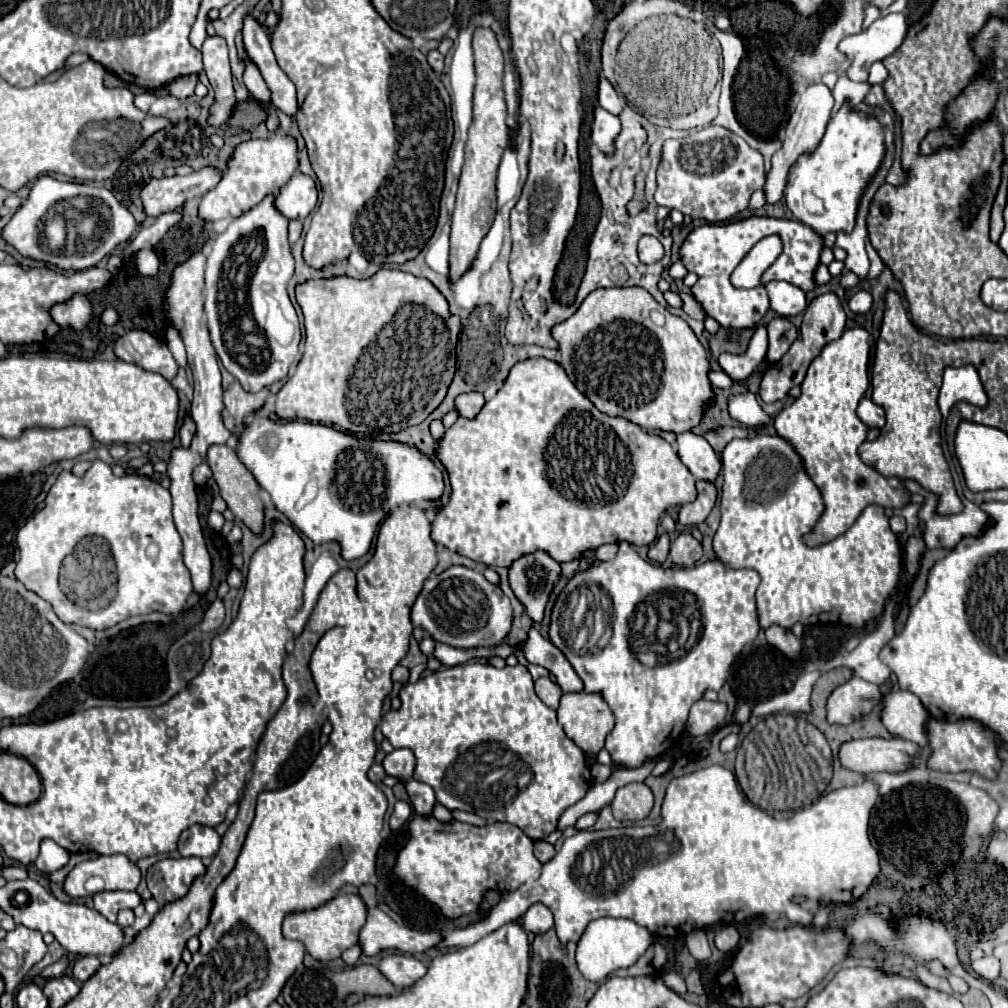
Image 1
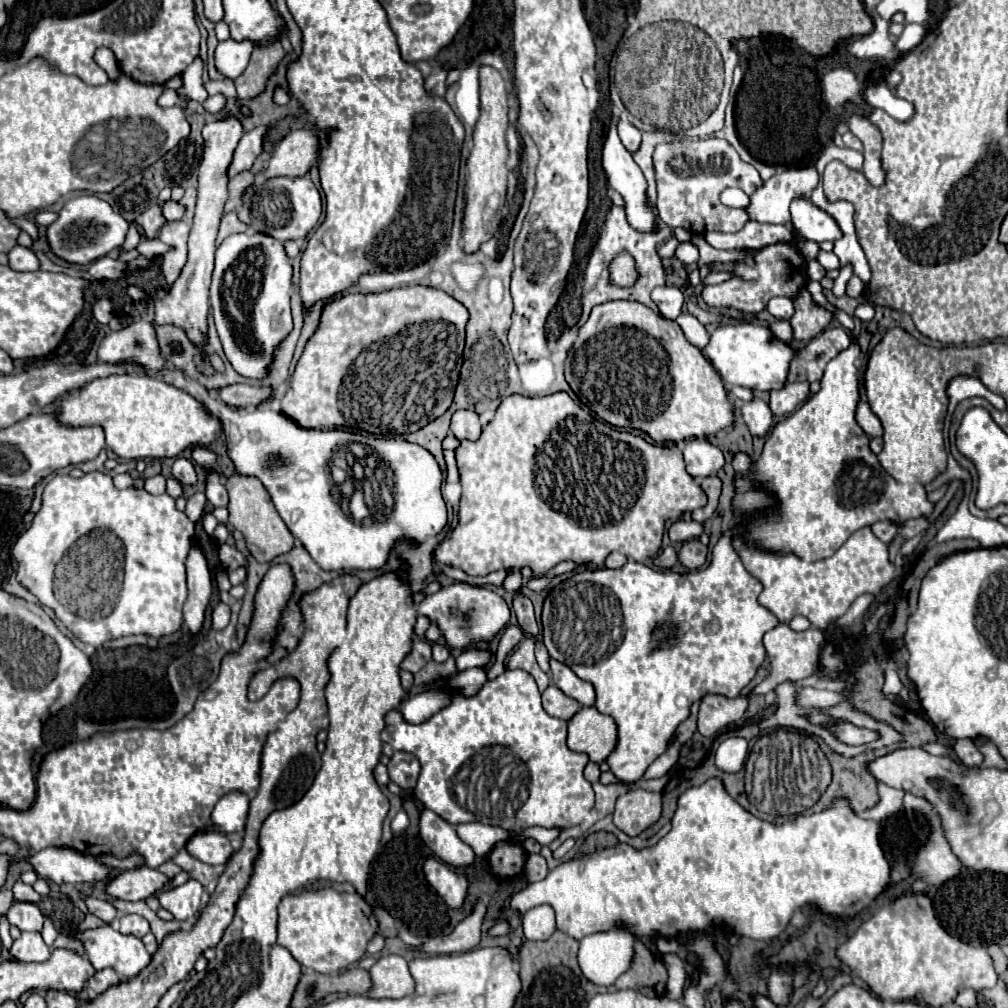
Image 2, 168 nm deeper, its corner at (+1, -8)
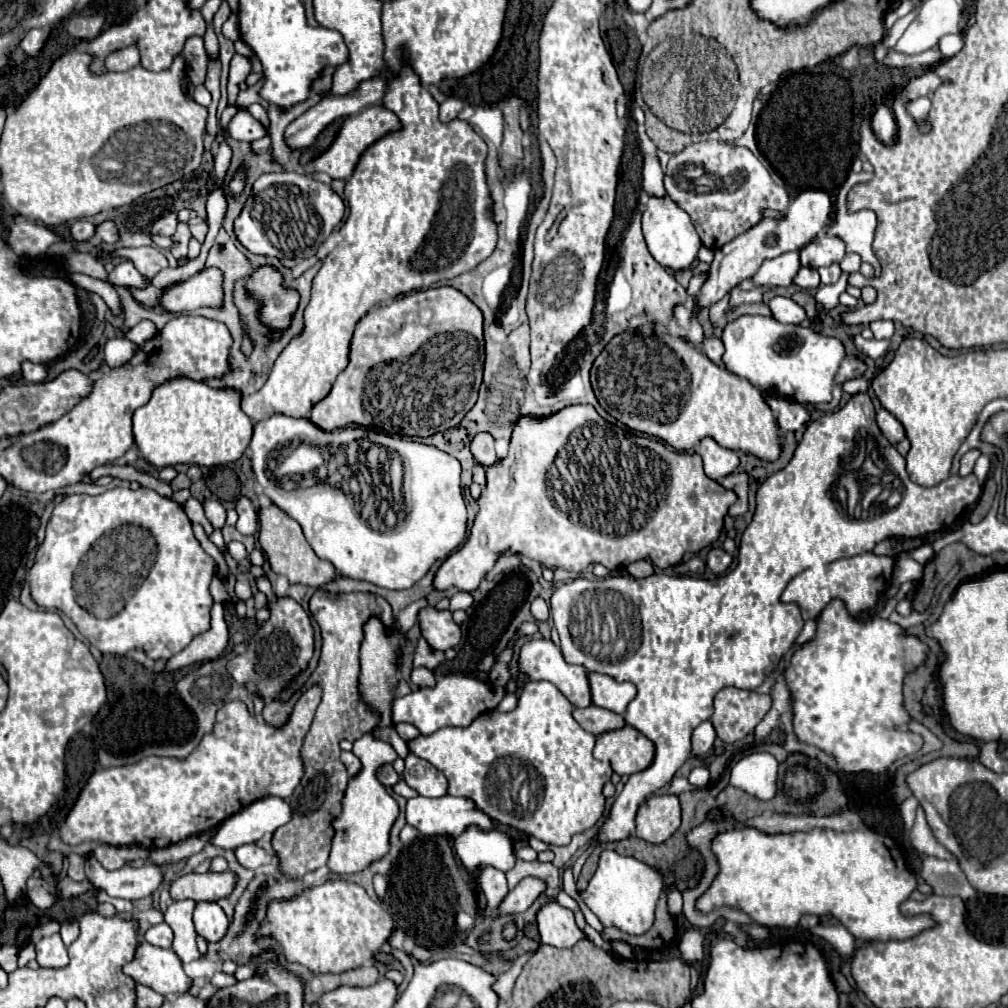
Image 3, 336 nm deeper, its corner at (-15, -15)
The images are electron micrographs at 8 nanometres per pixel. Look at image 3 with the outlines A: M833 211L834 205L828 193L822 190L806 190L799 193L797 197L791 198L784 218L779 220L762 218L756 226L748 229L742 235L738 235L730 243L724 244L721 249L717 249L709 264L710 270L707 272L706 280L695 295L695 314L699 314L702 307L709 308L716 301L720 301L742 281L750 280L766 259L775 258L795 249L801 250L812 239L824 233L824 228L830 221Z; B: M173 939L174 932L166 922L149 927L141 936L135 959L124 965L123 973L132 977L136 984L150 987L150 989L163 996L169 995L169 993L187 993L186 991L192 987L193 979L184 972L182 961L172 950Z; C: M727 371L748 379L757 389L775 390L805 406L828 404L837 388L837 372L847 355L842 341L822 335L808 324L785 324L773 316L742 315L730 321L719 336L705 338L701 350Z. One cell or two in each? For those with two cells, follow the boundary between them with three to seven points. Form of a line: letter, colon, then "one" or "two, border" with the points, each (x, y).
A: one
B: two, border (141, 939), (145, 939), (155, 946), (170, 948)
C: two, border (719, 335), (724, 347), (722, 362), (725, 367)

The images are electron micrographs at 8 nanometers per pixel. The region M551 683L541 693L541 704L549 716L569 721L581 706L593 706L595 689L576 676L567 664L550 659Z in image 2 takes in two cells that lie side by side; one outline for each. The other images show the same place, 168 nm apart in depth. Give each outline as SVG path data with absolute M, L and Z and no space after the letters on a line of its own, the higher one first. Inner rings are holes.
M550 659L551 683L558 686L566 696L579 702L581 706L593 706L595 703L595 689L589 682L576 676L567 664Z
M550 683L541 693L541 704L549 716L569 721L579 712L581 705L574 698L566 696L558 686Z

